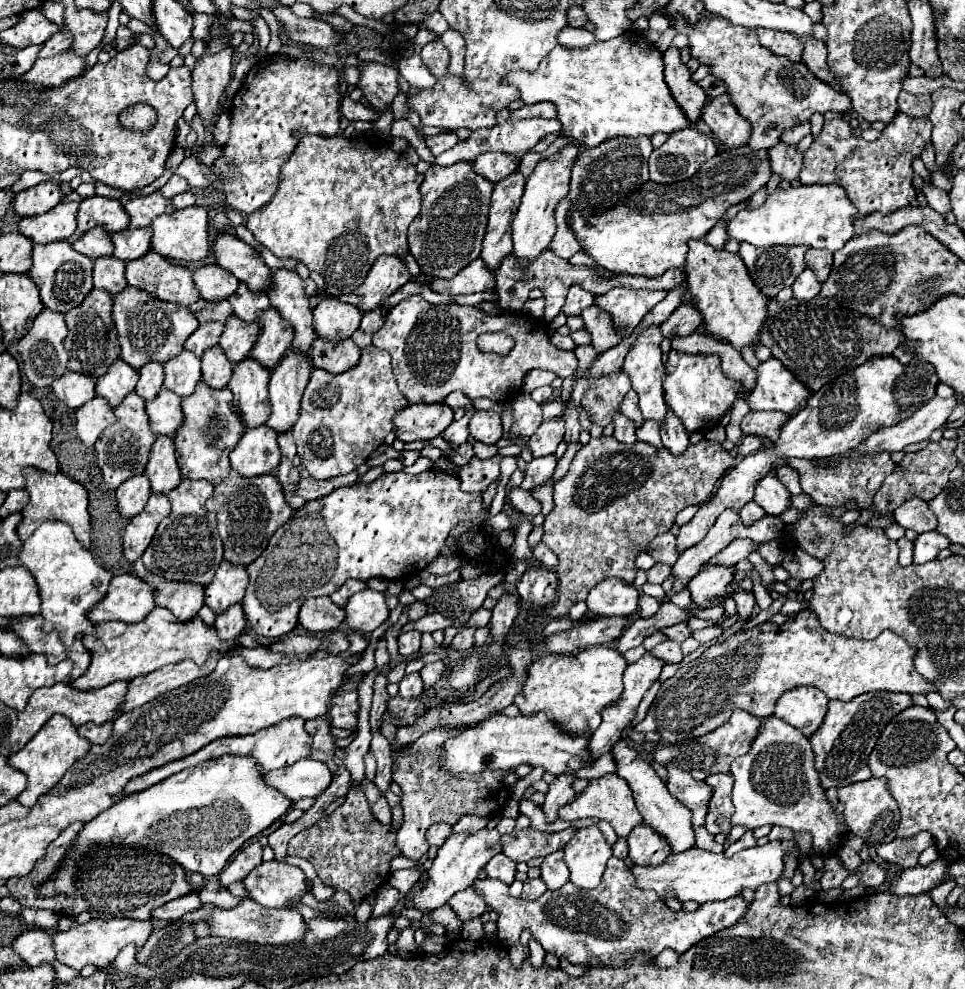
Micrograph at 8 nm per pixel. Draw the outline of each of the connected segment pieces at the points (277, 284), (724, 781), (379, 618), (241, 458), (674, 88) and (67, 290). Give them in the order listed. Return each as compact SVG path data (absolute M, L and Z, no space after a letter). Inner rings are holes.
M276 268L272 270L274 288L270 288L268 298L274 308L292 324L294 340L292 348L308 352L312 342L316 340L316 332L312 326L312 310L310 310L310 296L316 290L312 278L300 278L296 270Z
M714 774L706 778L706 784L712 786L712 800L708 804L708 814L706 814L706 830L710 834L730 834L732 828L732 814L734 814L734 804L732 804L732 784L734 778L732 774Z
M364 588L362 592L350 596L346 604L346 624L354 632L369 634L388 620L388 606L384 602L384 594Z
M270 426L248 428L238 446L230 452L232 468L242 476L270 474L280 462L276 432Z
M670 46L664 52L664 66L666 84L670 86L672 96L676 98L678 104L682 104L682 110L686 112L686 116L690 116L688 120L694 124L702 114L706 92L702 92L702 86L692 80L692 72L688 70L686 64L682 64L680 50L676 46Z
M68 242L42 244L42 246L34 246L32 268L28 276L36 282L40 290L40 300L44 302L44 306L64 314L74 306L78 306L86 298L86 294L92 290L92 260L76 252Z

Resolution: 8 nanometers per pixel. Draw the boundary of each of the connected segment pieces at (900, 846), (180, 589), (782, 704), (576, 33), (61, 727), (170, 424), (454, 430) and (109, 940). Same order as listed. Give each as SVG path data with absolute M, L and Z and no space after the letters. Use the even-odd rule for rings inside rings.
M920 832L916 836L912 836L910 840L902 840L902 838L894 838L890 844L882 844L878 846L878 856L898 864L900 868L912 868L918 864L918 856L922 850L926 850L928 846L934 846L934 838L930 832Z
M138 558L134 562L136 576L146 580L156 588L156 604L168 608L178 620L190 620L198 614L198 610L204 604L204 586L202 584L182 584L182 582L170 582L162 580L162 576L154 576L146 572L146 566Z
M814 686L792 688L778 698L776 716L804 732L804 736L812 736L824 722L828 710L828 698L822 690Z
M572 26L564 28L564 32L560 32L558 38L560 38L560 40L558 40L560 46L564 46L564 48L586 48L586 46L598 42L598 40L594 40L594 34L592 34L592 32L584 30L584 28L576 30L576 28L572 28Z
M58 714L52 716L20 752L8 758L10 766L18 768L28 776L28 786L18 796L18 802L22 802L24 806L34 806L38 796L42 796L44 792L50 792L58 784L58 780L62 780L62 776L68 772L70 764L80 760L90 750L90 746L92 744L86 738L78 736L76 726L66 716L58 716Z
M162 388L154 400L146 402L146 414L150 418L150 428L154 434L174 436L176 428L182 424L182 408L180 396Z
M468 410L468 412L464 414L464 418L454 420L454 422L446 428L446 432L442 432L442 438L448 440L448 442L454 442L454 444L464 444L464 442L468 440L468 436L470 436L470 434L468 434L470 416L472 416L472 410Z
M112 918L112 920L90 920L88 924L74 924L68 932L56 932L54 934L54 948L56 948L56 958L66 964L72 966L76 970L82 970L84 966L92 964L98 968L106 968L110 964L110 960L114 960L114 956L118 956L118 952L128 946L134 944L136 950L140 950L146 940L150 938L154 926L150 920L130 920L130 918Z

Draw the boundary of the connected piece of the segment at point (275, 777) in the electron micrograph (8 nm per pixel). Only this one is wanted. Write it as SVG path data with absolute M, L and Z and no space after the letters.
M304 758L292 766L264 774L264 780L272 788L278 788L286 798L300 800L306 796L316 798L324 792L332 782L332 774L324 762Z

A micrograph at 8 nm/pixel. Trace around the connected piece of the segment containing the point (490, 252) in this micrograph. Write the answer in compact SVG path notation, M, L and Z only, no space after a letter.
M514 172L494 186L494 192L490 198L488 230L486 230L482 254L480 254L480 258L490 270L496 270L502 258L512 252L510 220L518 210L518 204L524 192L524 182L526 180L522 178L522 174Z

